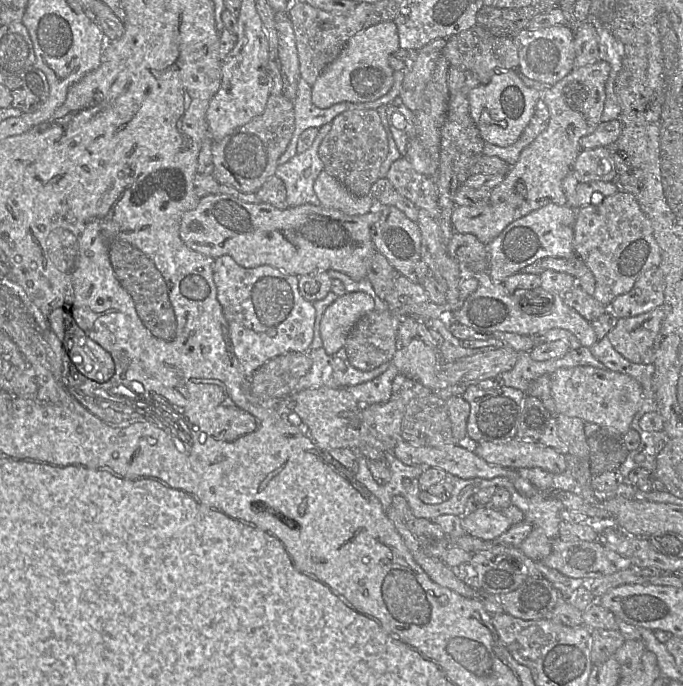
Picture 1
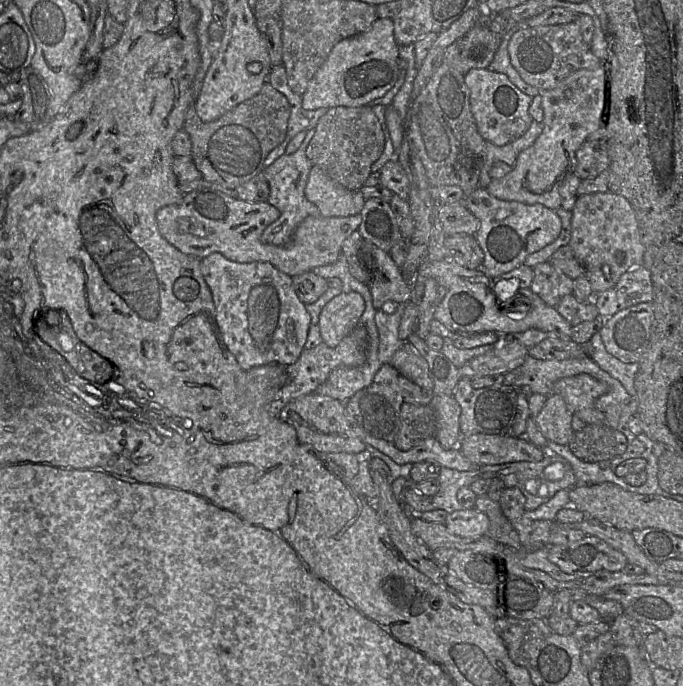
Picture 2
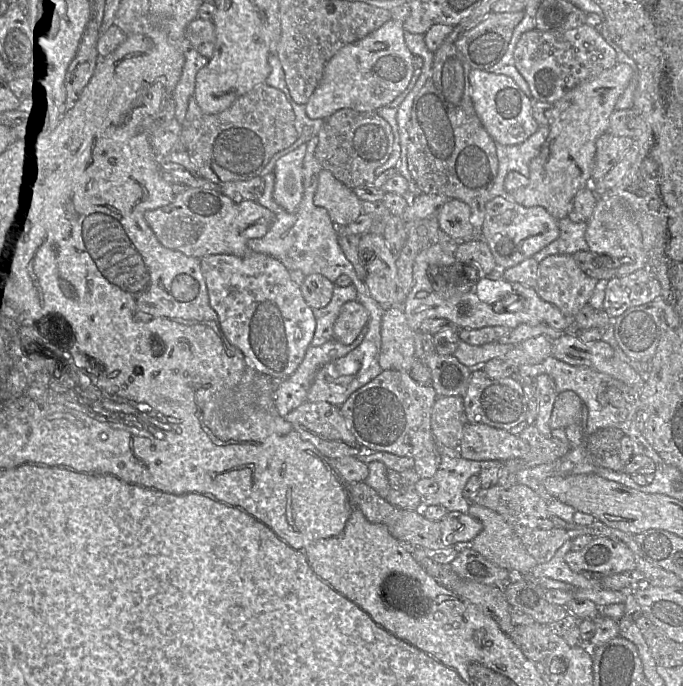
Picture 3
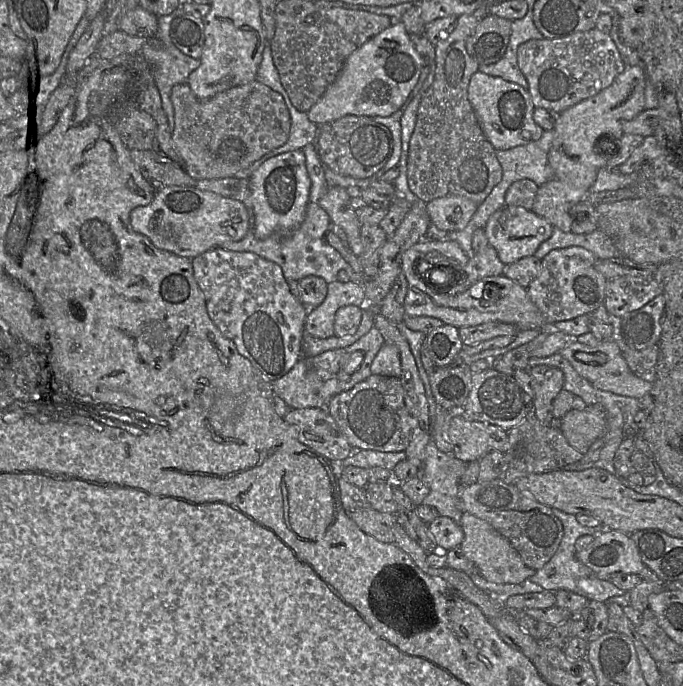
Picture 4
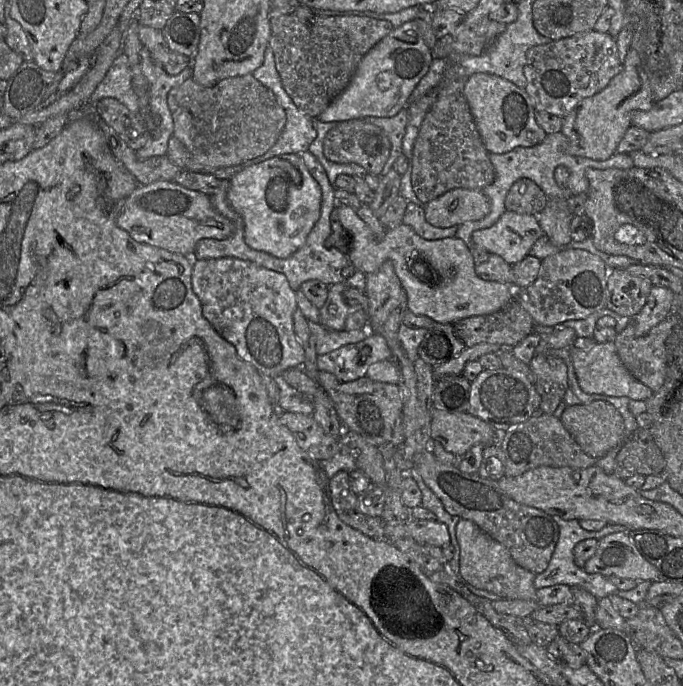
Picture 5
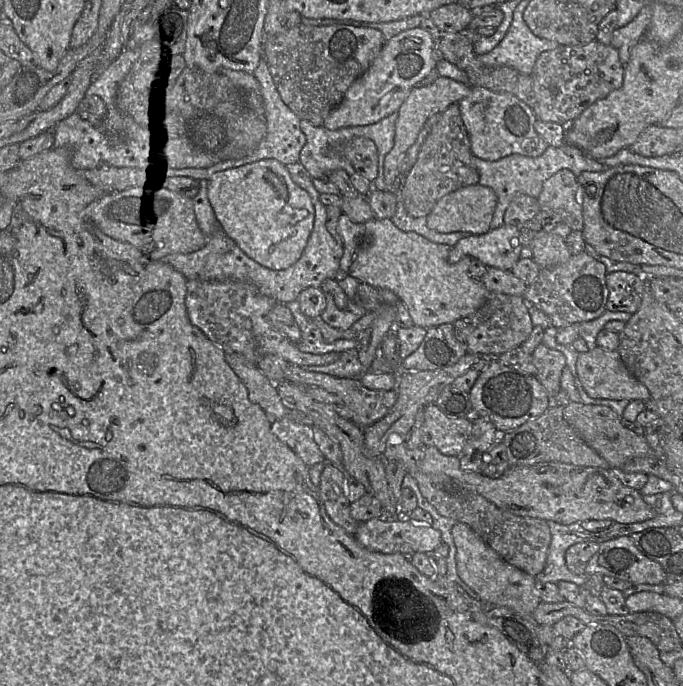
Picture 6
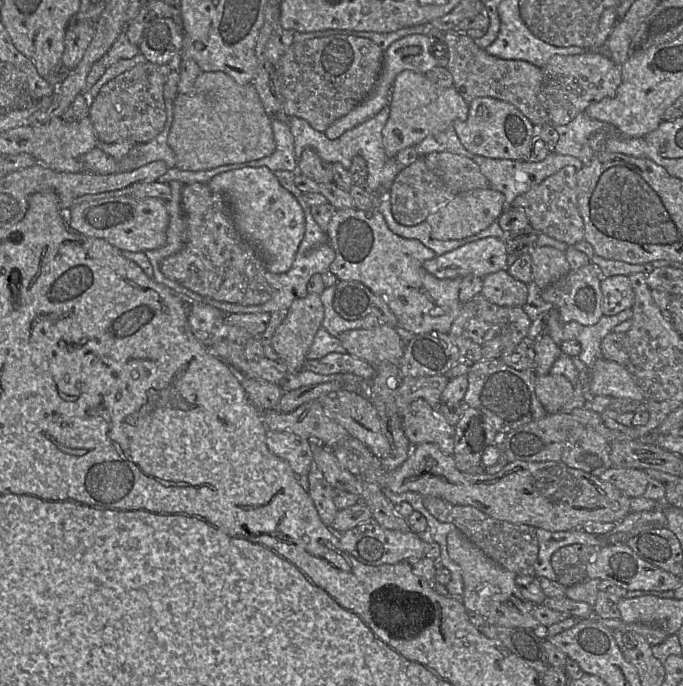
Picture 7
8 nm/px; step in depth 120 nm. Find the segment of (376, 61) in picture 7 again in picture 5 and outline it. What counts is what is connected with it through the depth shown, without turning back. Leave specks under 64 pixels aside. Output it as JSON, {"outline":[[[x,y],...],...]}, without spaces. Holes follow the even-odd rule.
{"outline":[[[298,3],[286,11],[270,12],[270,27],[269,47],[274,55],[275,67],[282,87],[297,109],[313,120],[346,88],[358,64],[368,51],[394,29],[390,22],[370,17],[322,17],[309,7]]]}

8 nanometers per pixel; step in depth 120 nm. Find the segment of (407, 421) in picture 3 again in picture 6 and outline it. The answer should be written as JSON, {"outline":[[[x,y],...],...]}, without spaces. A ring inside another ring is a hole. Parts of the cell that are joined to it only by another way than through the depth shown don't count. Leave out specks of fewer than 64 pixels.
{"outline":[[[288,364],[285,380],[301,387],[319,387],[340,397],[352,413],[352,422],[361,428],[367,428],[385,417],[397,401],[397,390],[371,390],[366,388],[360,378],[339,378],[319,372],[306,371],[295,364]]]}

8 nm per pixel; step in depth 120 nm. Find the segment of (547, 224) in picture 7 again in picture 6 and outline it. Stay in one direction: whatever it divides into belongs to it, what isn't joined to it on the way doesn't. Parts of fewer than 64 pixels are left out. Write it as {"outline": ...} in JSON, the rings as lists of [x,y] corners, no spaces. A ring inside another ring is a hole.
{"outline":[[[563,168],[546,180],[537,200],[541,209],[563,211],[562,223],[571,230],[582,230],[582,190],[570,169]]]}

